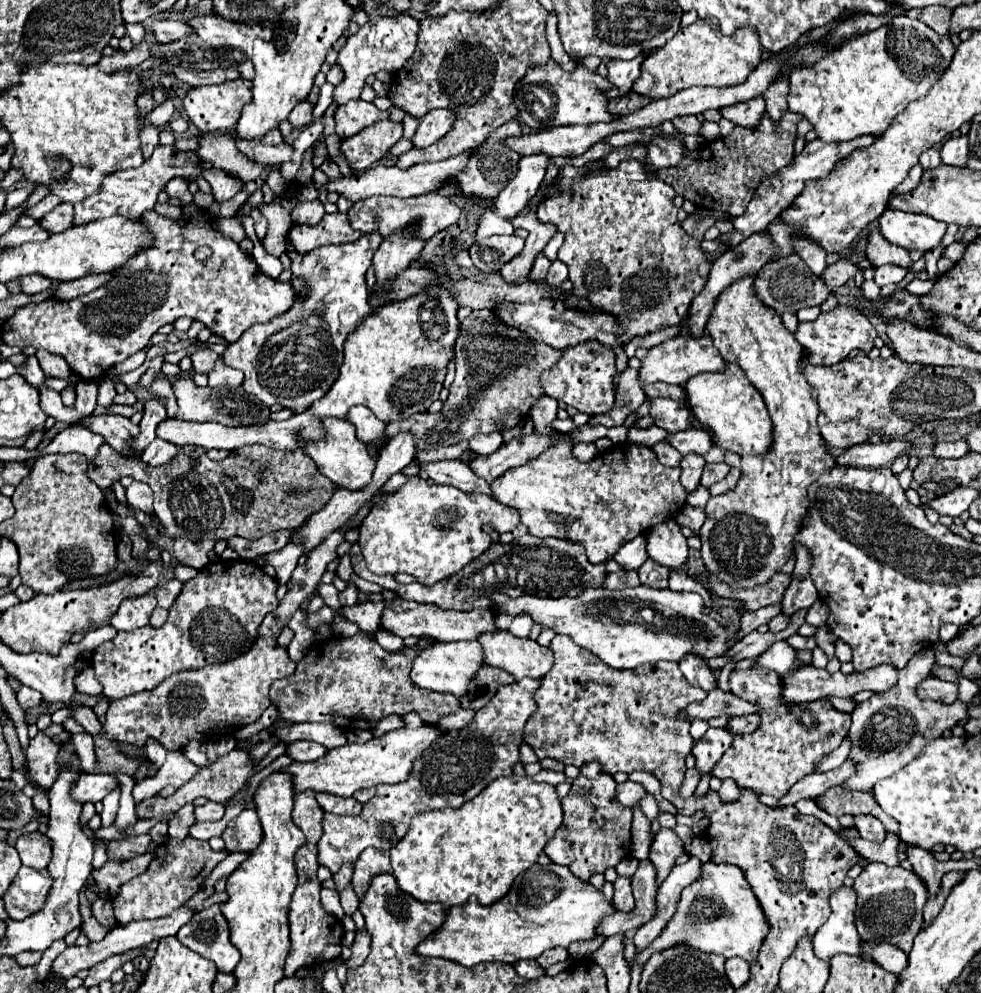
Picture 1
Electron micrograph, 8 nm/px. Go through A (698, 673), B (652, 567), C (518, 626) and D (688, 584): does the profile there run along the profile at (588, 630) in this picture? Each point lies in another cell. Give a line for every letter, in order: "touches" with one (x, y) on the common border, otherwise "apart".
A: touches (693, 655)
B: touches (653, 587)
C: touches (527, 614)
D: touches (689, 592)

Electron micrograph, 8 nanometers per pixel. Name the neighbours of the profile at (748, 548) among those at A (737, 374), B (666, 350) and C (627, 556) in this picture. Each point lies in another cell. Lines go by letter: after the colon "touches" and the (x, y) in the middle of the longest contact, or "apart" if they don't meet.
A: touches (765, 406)
B: touches (715, 346)
C: apart

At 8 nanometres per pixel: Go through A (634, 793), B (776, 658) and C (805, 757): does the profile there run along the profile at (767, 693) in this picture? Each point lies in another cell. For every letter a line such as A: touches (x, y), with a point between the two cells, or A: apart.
A: apart
B: touches (769, 670)
C: touches (774, 708)

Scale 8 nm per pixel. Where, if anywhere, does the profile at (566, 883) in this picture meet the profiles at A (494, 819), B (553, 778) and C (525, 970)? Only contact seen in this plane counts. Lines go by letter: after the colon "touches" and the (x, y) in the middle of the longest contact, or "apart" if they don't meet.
A: touches (496, 900)
B: apart
C: touches (524, 959)

